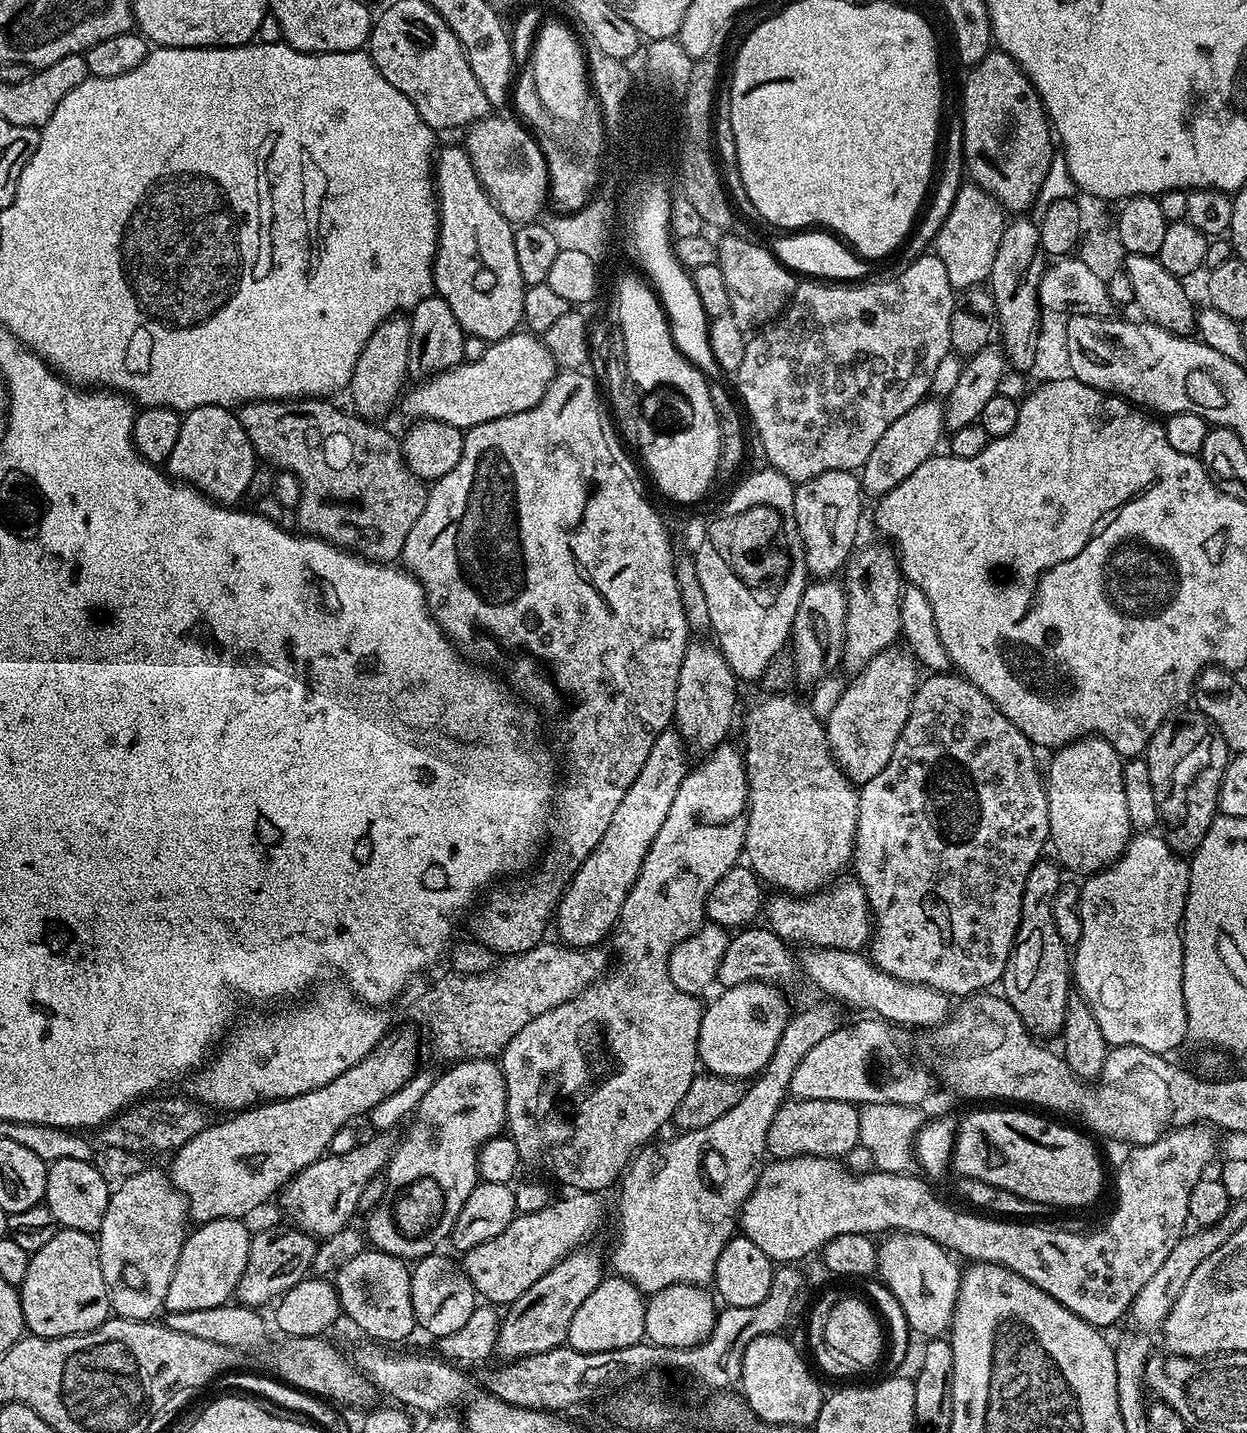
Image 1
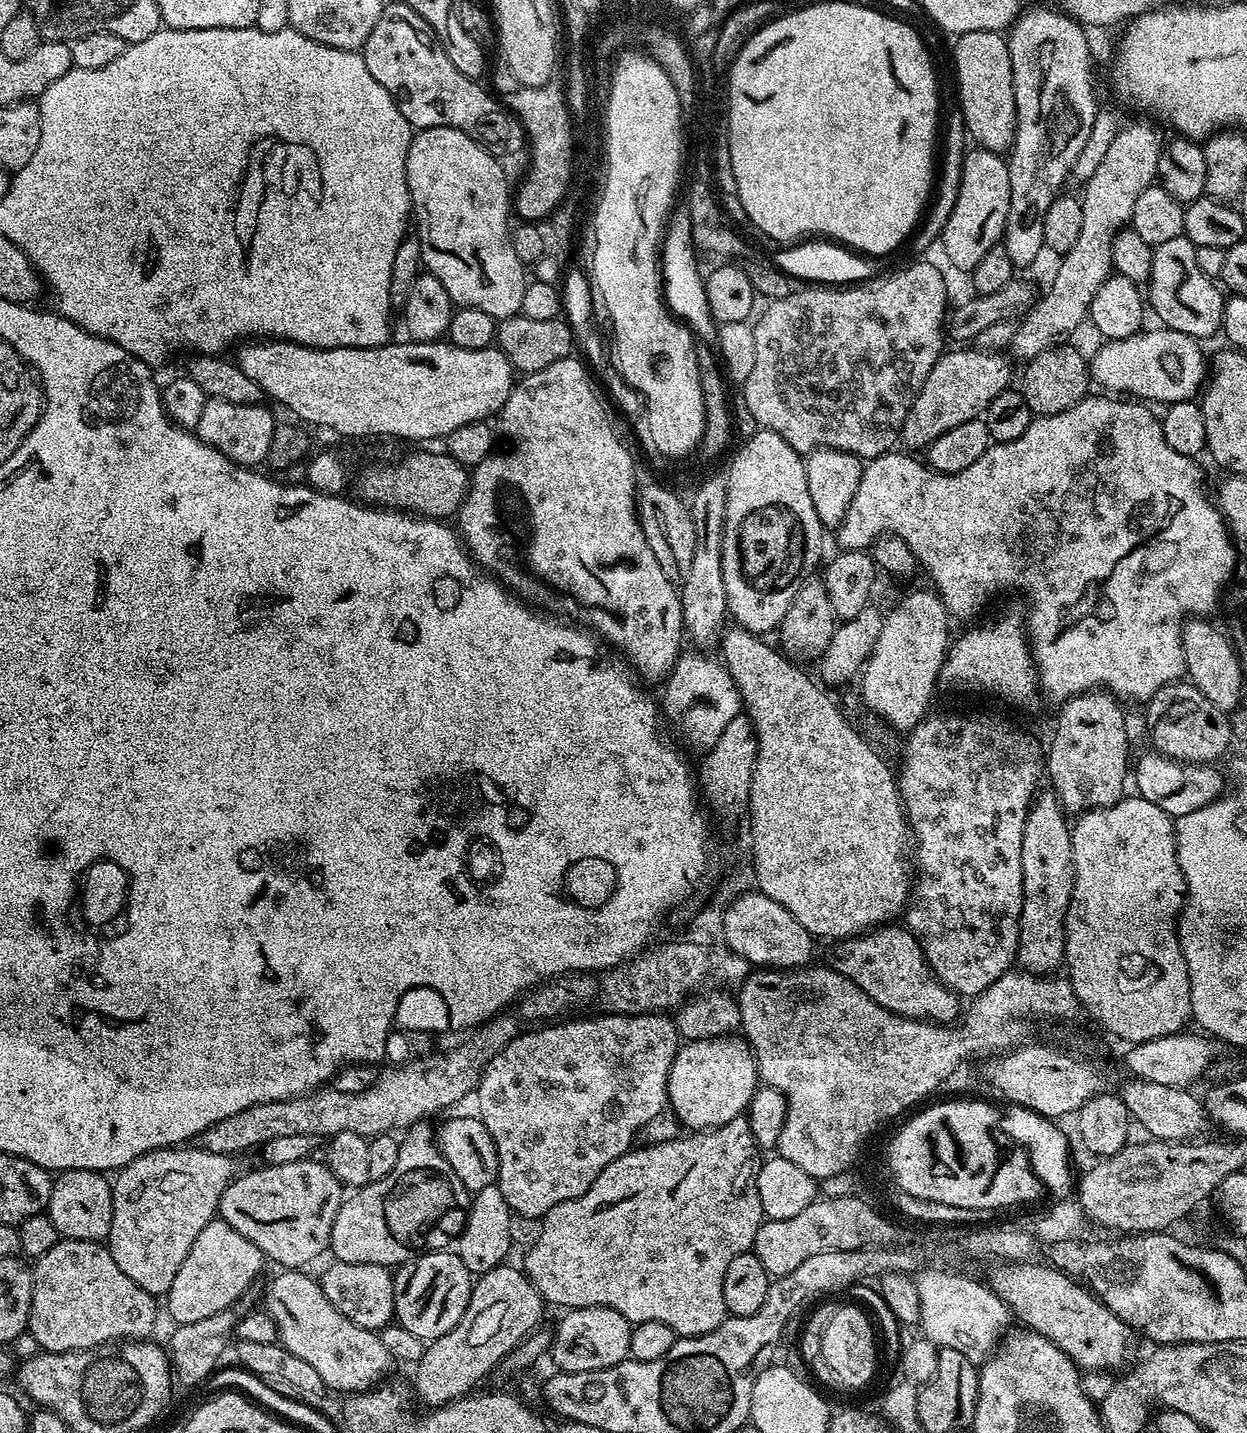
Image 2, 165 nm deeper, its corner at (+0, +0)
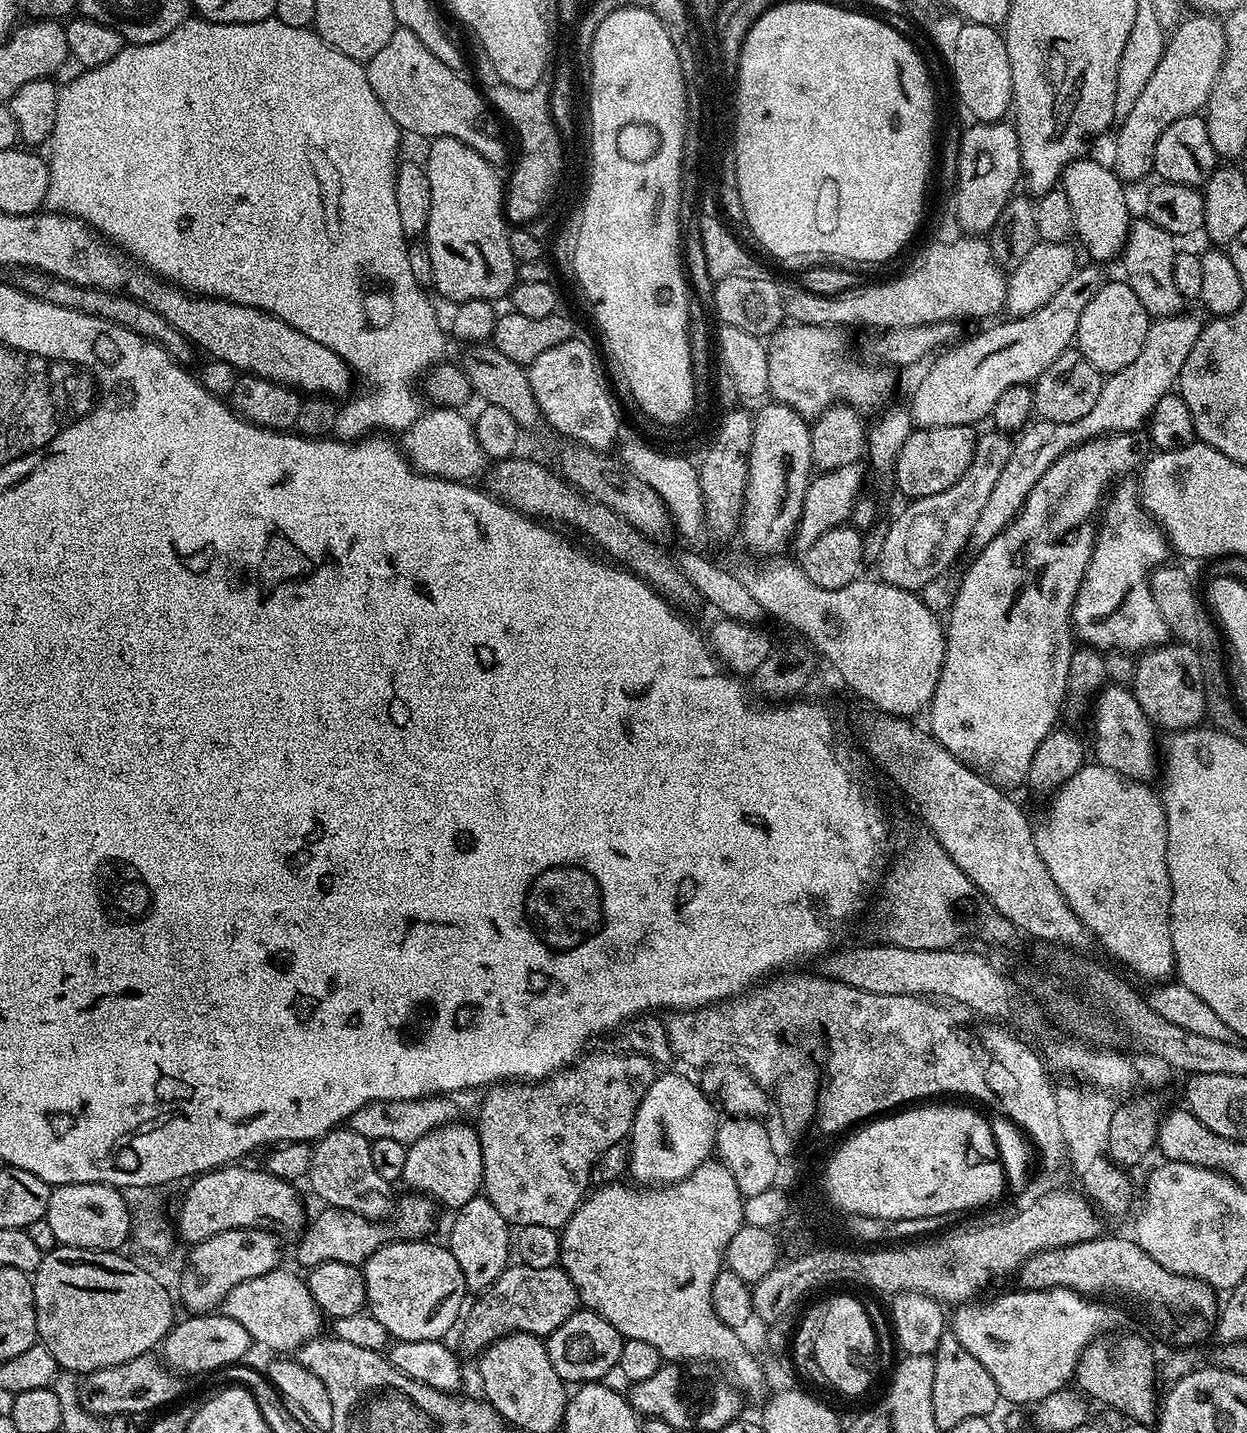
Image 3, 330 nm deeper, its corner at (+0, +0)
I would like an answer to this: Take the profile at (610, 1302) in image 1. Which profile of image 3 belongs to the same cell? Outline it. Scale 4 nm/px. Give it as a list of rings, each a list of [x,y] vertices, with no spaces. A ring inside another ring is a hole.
[[[578,1310],[546,1337],[550,1366],[554,1366],[554,1374],[558,1374],[560,1380],[572,1386],[603,1381],[604,1375],[619,1365],[624,1341],[624,1337],[614,1330],[614,1326],[610,1326],[610,1322],[606,1322],[606,1318],[596,1312]]]

